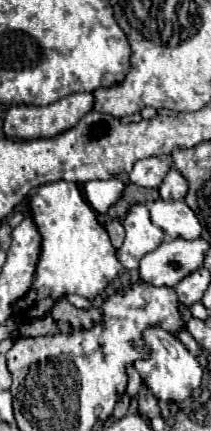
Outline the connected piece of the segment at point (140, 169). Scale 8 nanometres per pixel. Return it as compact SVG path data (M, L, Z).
M152 156L152 158L138 160L128 176L130 176L130 182L134 182L136 186L158 188L162 184L162 178L166 176L168 168L170 168L170 158L160 160L156 156Z

